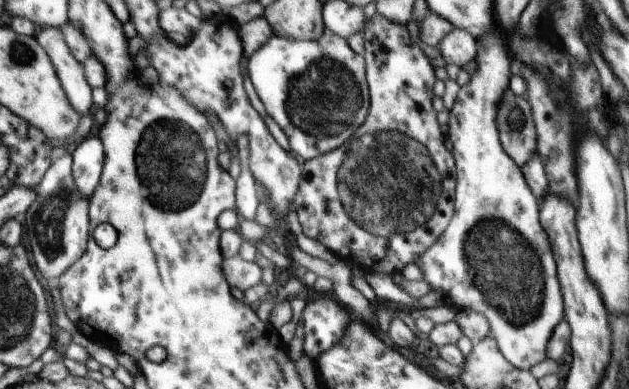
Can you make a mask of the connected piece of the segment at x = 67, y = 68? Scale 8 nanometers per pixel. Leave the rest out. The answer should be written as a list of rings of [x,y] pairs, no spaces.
[[[40,26],[36,34],[39,43],[48,51],[55,70],[63,82],[67,97],[82,115],[88,115],[92,108],[92,88],[85,75],[85,66],[71,51],[60,27]]]

